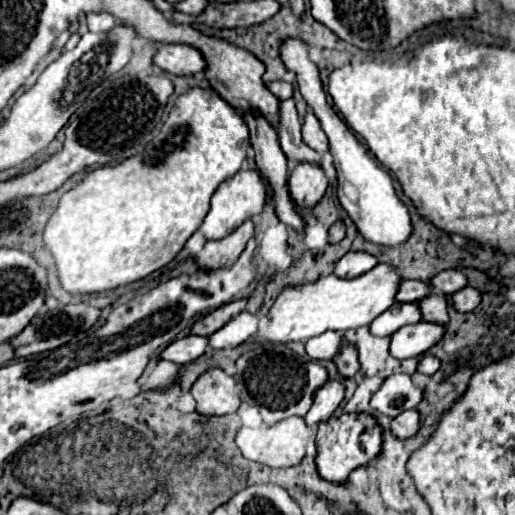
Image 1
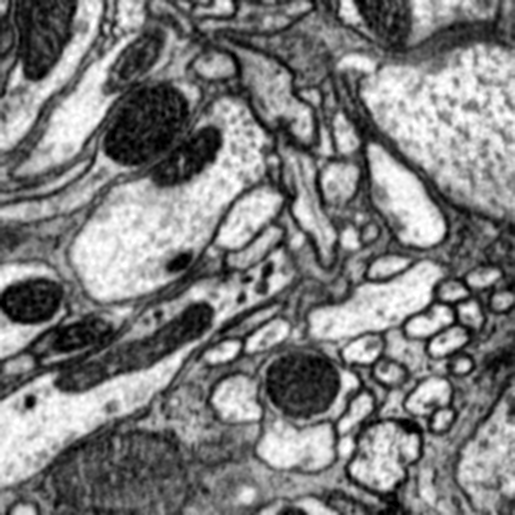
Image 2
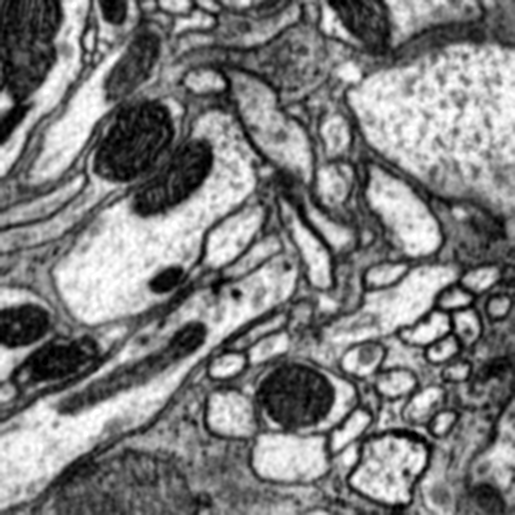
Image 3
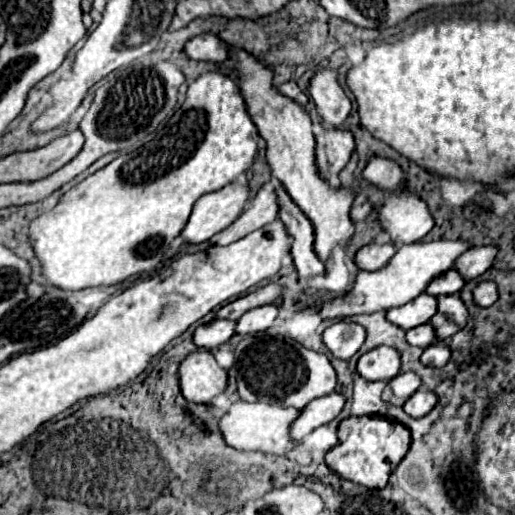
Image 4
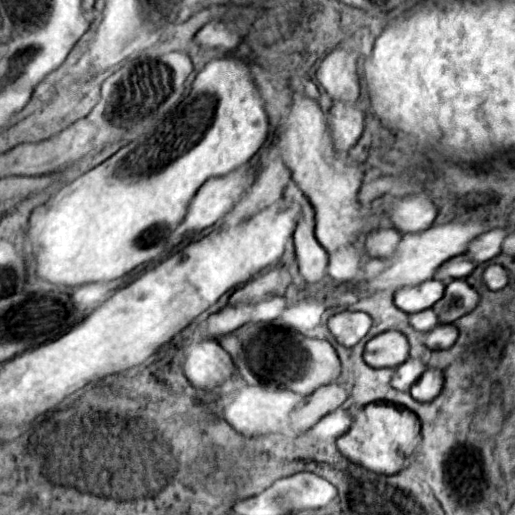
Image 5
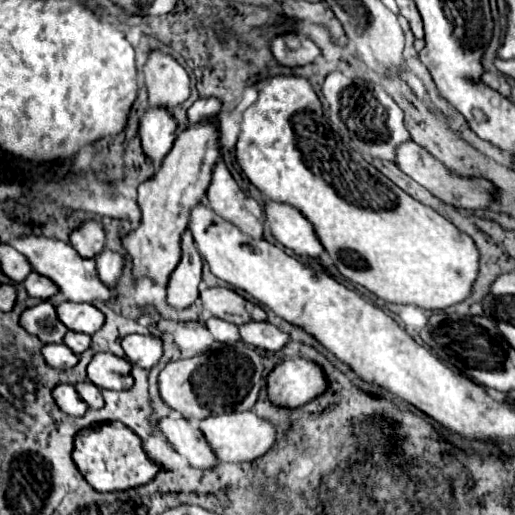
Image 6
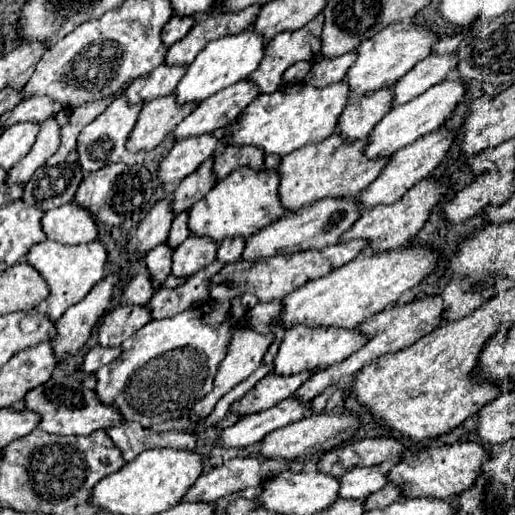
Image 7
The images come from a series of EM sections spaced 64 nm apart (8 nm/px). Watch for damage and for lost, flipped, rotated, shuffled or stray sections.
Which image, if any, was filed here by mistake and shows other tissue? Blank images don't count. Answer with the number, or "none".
7

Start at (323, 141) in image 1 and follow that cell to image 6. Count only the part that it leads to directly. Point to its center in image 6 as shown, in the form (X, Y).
(167, 84)

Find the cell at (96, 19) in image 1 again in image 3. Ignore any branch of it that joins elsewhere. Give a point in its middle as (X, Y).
(118, 10)

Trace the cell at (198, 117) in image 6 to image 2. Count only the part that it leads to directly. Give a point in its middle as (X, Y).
(314, 96)

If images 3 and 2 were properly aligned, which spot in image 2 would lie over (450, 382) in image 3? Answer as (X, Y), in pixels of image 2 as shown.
(453, 375)

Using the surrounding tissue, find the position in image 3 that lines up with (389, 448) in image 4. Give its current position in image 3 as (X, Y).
(414, 465)

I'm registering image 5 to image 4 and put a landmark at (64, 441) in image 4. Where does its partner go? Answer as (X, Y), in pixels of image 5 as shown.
(71, 431)

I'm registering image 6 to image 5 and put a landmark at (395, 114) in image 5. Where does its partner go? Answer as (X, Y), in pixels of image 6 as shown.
(110, 127)

